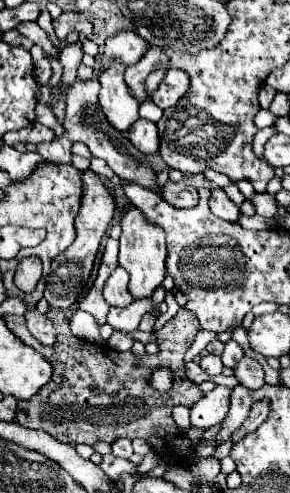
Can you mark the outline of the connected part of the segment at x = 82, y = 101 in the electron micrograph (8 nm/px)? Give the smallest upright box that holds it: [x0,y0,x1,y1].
[36,78,156,188]

